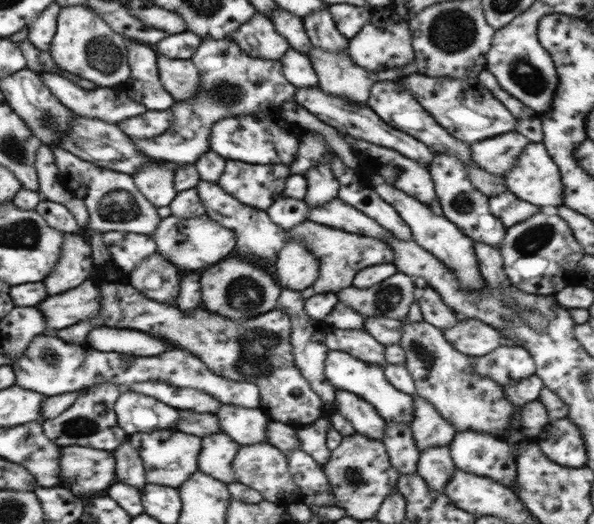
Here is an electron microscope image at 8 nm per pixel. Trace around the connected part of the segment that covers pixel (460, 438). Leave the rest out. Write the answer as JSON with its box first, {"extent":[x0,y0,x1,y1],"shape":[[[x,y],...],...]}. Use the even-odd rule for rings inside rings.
{"extent":[448,430,517,487],"shape":[[[465,430],[457,432],[448,447],[455,468],[462,472],[486,476],[506,487],[510,487],[511,483],[517,480],[515,456],[511,451],[511,446],[501,438],[477,430]]]}

